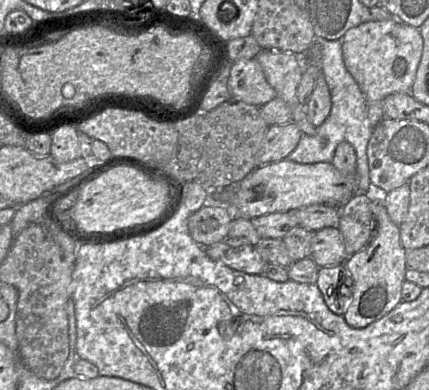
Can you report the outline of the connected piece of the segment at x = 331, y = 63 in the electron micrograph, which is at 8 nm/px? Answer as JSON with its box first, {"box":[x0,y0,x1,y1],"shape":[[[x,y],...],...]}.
{"box":[287,39,372,194],"shape":[[[318,39],[320,42],[320,73],[325,78],[331,97],[331,109],[325,121],[317,127],[313,136],[302,133],[296,148],[287,160],[299,164],[331,163],[337,145],[343,141],[351,144],[356,154],[356,193],[365,194],[370,188],[367,144],[372,134],[367,116],[366,101],[359,86],[346,69],[340,40]]]}

